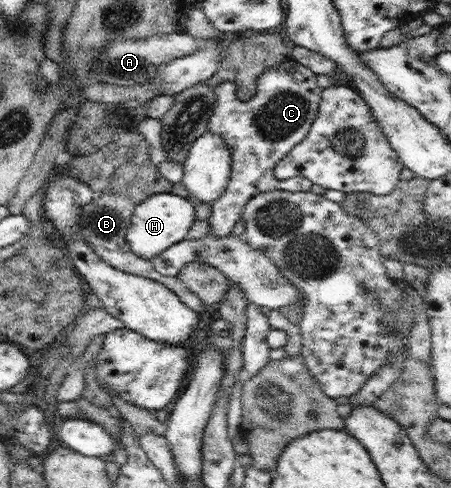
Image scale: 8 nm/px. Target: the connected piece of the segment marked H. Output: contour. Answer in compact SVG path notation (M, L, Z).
M160 193L149 196L134 209L127 230L127 246L139 258L152 260L173 244L186 239L189 229L196 219L195 205L191 199L175 196L172 193Z

